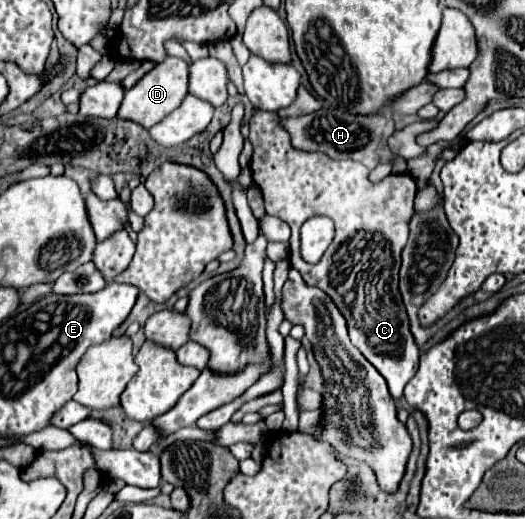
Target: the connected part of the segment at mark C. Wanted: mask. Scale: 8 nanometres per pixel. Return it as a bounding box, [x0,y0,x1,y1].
[249,111,419,401]

